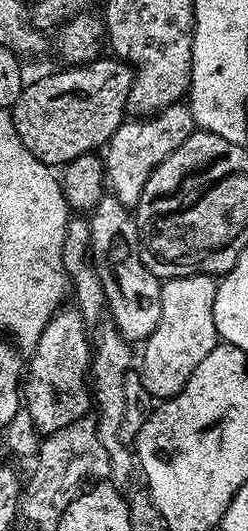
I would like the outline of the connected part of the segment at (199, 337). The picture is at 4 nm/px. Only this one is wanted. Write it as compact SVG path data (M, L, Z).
M189 275L180 279L167 280L161 286L162 317L154 333L143 344L144 368L140 375L144 378L144 387L160 401L167 401L184 388L190 373L214 349L218 342L214 325L214 297L217 280L210 275Z

